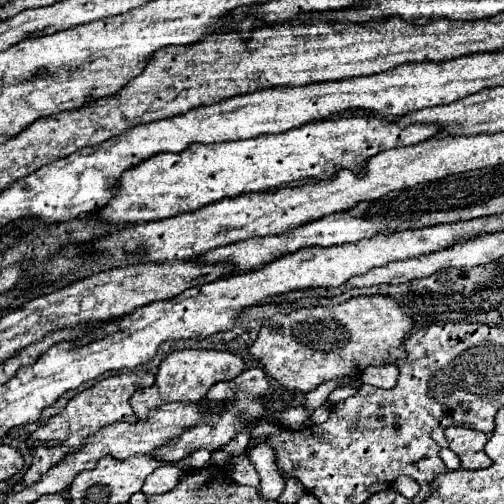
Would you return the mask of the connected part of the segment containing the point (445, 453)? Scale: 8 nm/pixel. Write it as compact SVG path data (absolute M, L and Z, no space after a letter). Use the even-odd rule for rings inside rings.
M442 448L442 450L440 450L440 458L442 458L444 464L448 466L448 470L458 470L458 468L460 468L460 460L458 460L458 456L456 456L450 448Z

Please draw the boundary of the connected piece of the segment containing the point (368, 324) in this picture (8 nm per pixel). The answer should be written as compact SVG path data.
M380 294L358 296L332 310L310 306L268 318L256 342L250 346L250 352L278 384L288 390L310 392L326 380L358 376L366 366L382 366L390 360L404 358L402 342L410 328L412 320L392 298Z

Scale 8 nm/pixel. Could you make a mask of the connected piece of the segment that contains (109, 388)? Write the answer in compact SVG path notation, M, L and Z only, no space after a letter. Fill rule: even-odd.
M124 372L124 374L104 378L96 386L76 394L60 414L52 416L48 424L40 426L38 430L34 430L28 436L26 444L28 444L28 448L32 452L32 464L26 470L26 474L22 476L20 484L16 484L14 488L28 488L28 486L36 484L54 464L64 460L64 456L76 452L76 448L82 448L86 438L96 434L98 428L110 426L114 422L130 422L130 424L138 422L138 418L132 412L128 400L136 390L150 386L152 382L154 382L154 374L150 374L150 372L142 372L142 376L138 376L134 372Z

